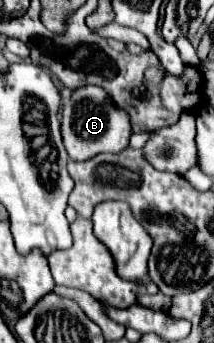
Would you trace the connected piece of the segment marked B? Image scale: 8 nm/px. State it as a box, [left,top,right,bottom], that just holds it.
[61,87,131,161]

